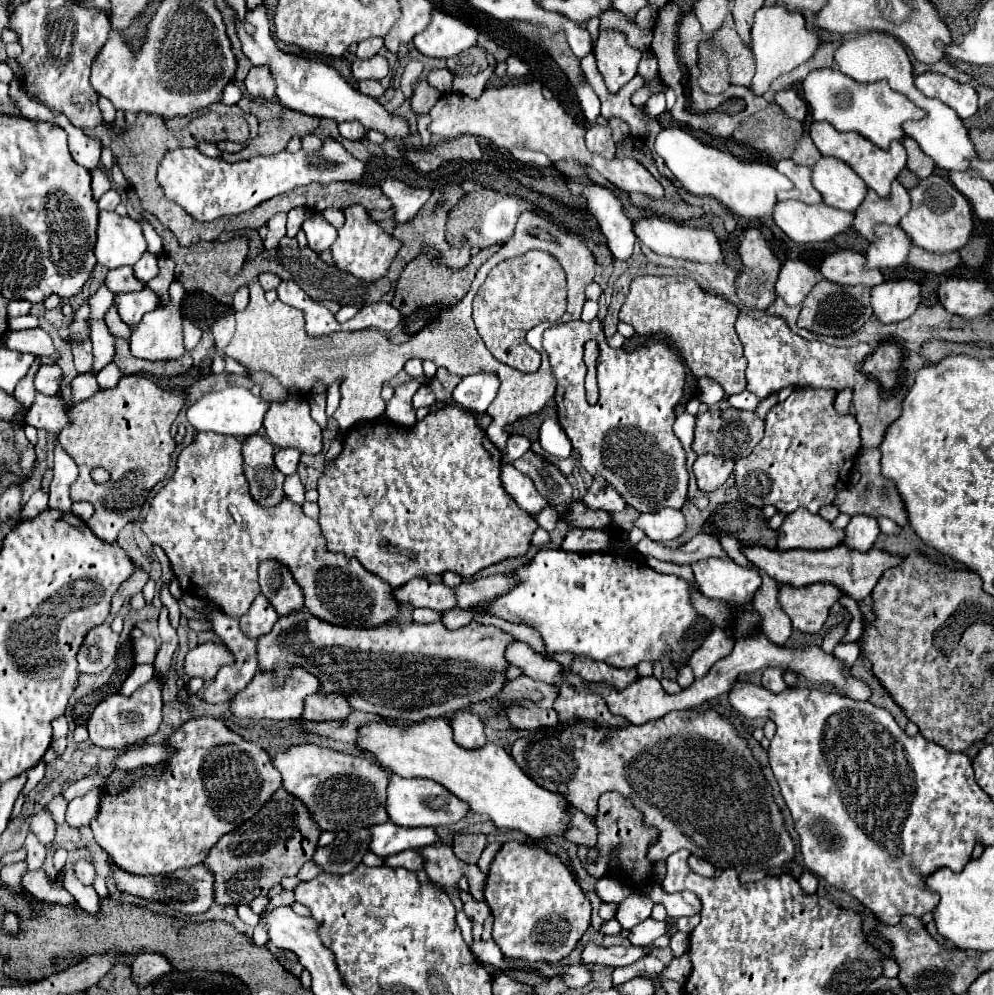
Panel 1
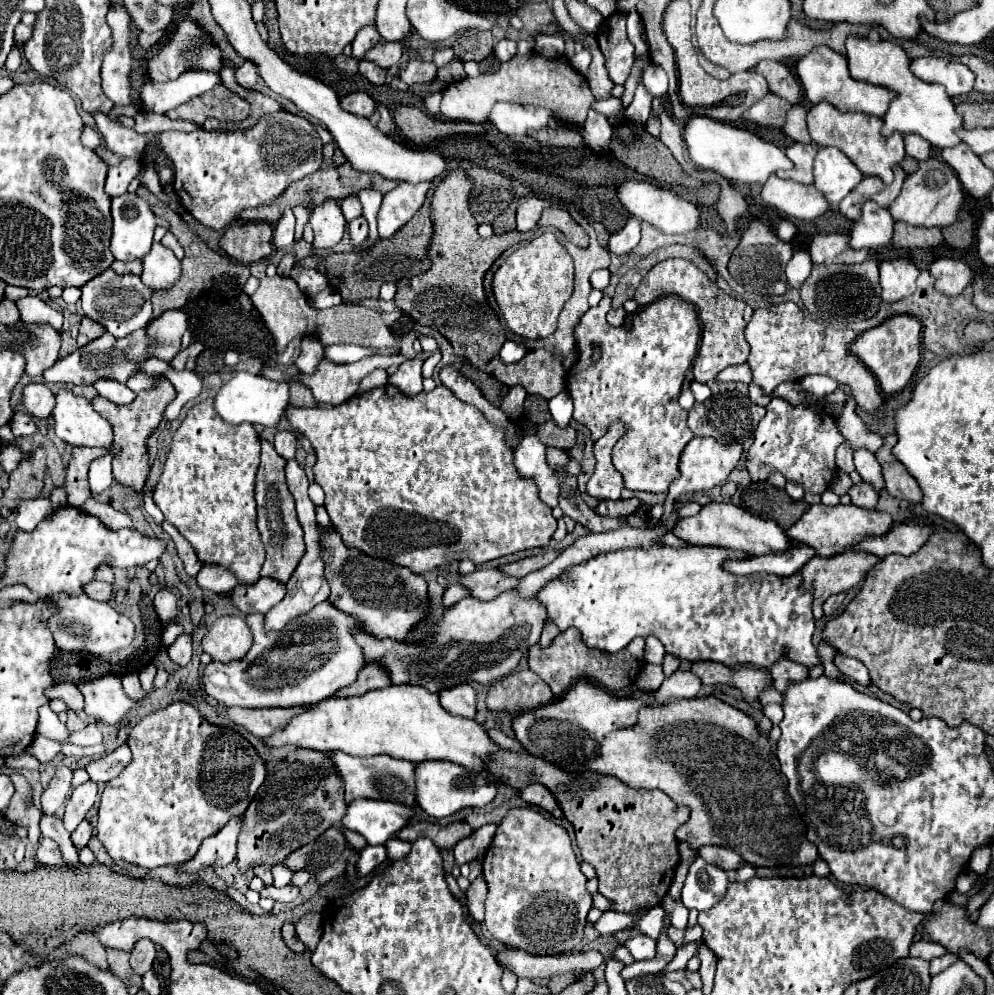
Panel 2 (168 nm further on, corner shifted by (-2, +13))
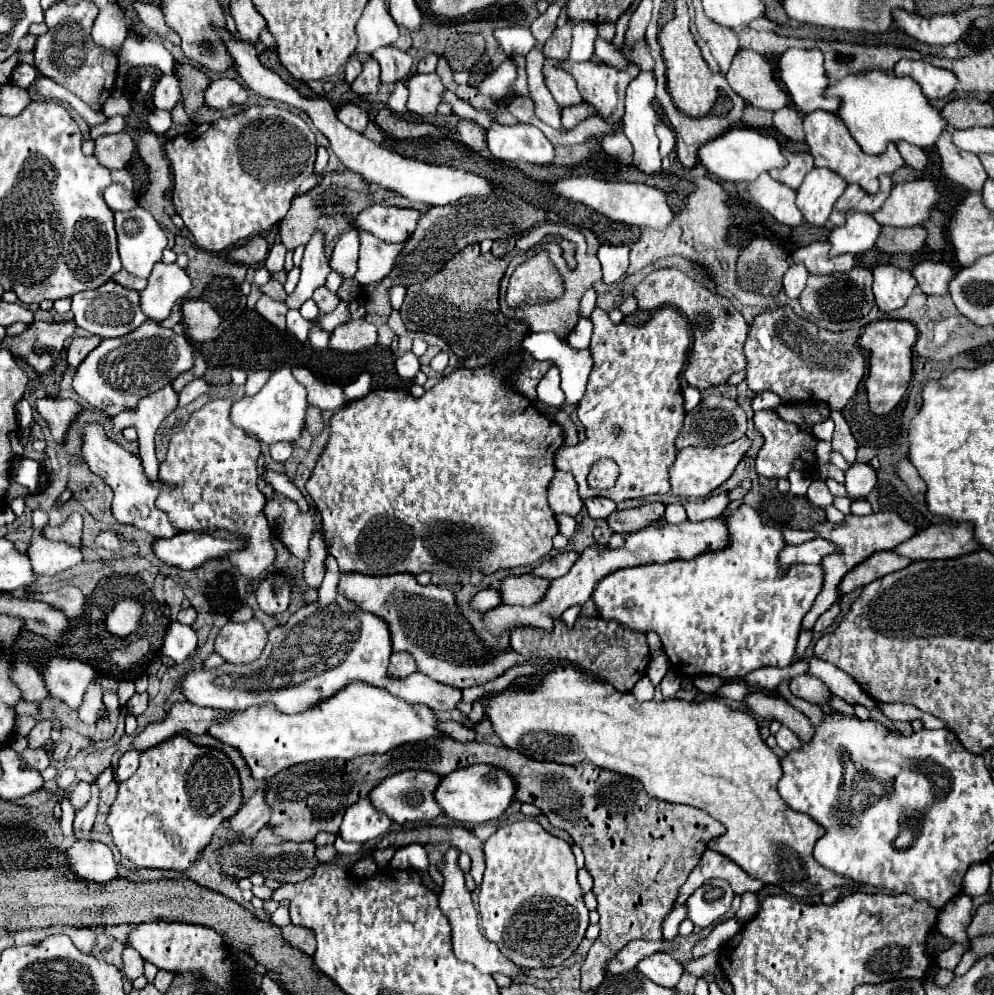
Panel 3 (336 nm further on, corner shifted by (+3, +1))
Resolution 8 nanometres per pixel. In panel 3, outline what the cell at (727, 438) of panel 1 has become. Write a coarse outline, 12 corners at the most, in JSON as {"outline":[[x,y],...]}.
{"outline":[[703,398],[685,414],[675,448],[731,444],[747,418],[735,400]]}

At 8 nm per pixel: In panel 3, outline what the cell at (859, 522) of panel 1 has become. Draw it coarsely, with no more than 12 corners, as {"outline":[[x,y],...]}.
{"outline":[[853,462],[845,472],[847,492],[865,500],[877,482],[869,464]]}

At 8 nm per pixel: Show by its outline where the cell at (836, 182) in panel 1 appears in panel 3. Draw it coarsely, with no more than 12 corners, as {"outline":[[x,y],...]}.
{"outline":[[813,168],[795,204],[809,224],[823,226],[847,182]]}

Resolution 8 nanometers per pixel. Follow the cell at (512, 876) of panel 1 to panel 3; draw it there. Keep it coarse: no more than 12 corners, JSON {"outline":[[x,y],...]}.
{"outline":[[539,822],[483,844],[479,914],[513,964],[563,964],[589,926],[569,844]]}

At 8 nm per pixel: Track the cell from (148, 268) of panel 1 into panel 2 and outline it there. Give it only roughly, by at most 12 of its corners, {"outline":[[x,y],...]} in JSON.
{"outline":[[152,244],[142,258],[142,282],[170,288],[180,260],[170,248]]}

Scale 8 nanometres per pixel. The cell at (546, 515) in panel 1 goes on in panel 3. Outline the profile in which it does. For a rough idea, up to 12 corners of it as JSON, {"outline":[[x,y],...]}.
{"outline":[[557,516],[559,532],[571,538],[575,532],[575,518]]}

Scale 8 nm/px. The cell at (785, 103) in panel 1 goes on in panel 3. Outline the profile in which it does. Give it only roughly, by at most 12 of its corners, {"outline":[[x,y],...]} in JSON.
{"outline":[[739,50],[729,86],[755,108],[773,112],[789,104],[771,64]]}

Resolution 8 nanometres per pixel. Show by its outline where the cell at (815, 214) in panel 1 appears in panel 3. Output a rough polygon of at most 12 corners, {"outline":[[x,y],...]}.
{"outline":[[763,172],[749,194],[777,222],[799,226],[795,192]]}

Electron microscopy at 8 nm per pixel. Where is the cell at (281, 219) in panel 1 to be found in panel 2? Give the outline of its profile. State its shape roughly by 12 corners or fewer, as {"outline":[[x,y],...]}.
{"outline":[[286,208],[274,226],[274,246],[294,242],[294,214]]}

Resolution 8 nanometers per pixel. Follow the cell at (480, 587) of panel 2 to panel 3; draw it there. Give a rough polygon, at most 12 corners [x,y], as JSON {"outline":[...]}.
{"outline":[[533,574],[509,576],[499,592],[503,604],[533,606],[549,580]]}

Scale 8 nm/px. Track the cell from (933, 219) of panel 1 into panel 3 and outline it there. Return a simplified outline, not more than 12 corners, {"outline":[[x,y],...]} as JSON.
{"outline":[[931,180],[895,184],[873,214],[881,226],[915,226],[941,198]]}

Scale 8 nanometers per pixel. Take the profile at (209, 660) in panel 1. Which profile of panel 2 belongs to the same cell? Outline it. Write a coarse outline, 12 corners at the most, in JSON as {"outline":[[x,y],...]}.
{"outline":[[240,616],[216,618],[202,652],[216,662],[242,658],[252,632]]}

